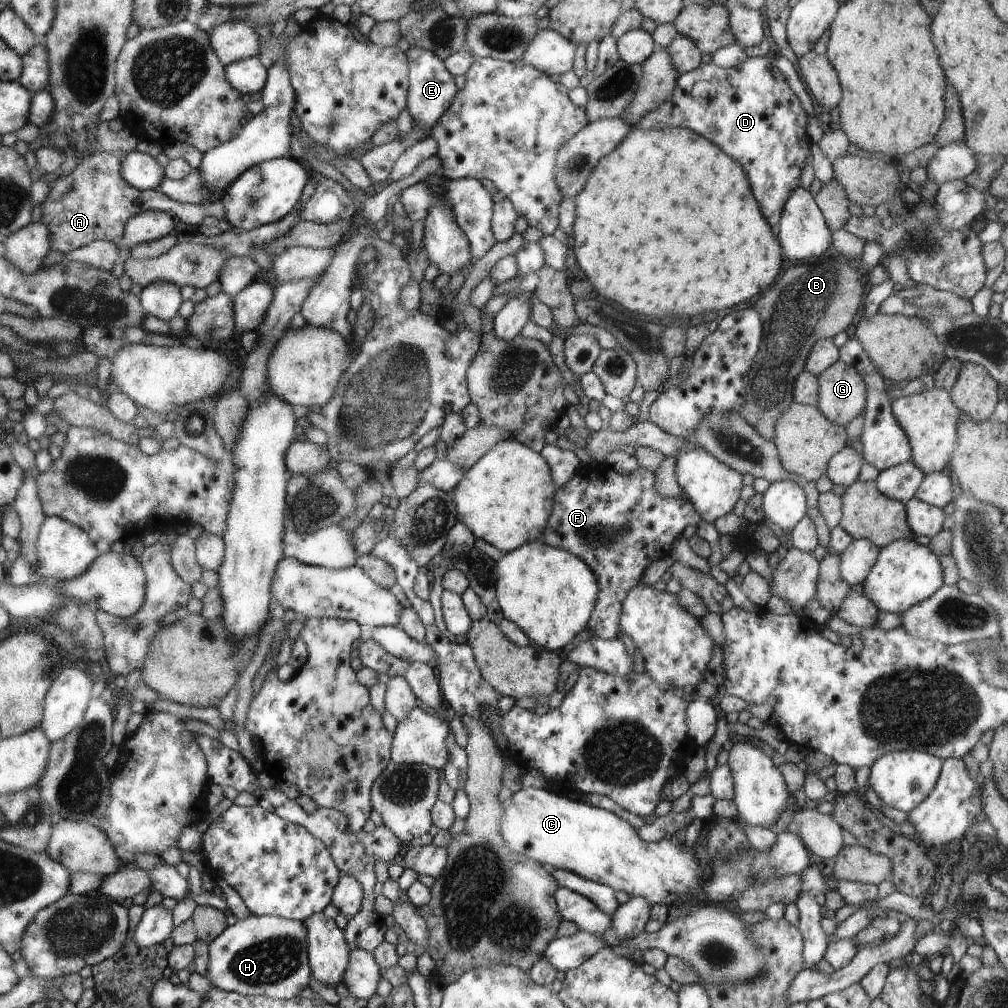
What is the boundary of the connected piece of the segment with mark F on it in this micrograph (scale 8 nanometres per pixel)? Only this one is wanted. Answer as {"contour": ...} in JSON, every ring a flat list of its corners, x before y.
{"contour":[[606,463,582,465,574,477,558,489,552,504,552,514,548,518,548,526,541,538,542,542,558,549,564,549,573,556,584,560,598,582,599,595,588,628,593,638,614,639,618,637,622,602,628,592,639,584,647,568,654,561,667,558,671,554,674,540,681,536,687,526,699,528,703,519,695,507,682,498,662,498,654,488,655,474,638,468,630,474,620,474]]}

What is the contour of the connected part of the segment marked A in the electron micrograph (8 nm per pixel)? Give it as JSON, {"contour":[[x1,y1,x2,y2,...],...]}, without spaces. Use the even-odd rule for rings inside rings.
{"contour":[[105,151,96,152,94,156,80,160,77,168,74,168,68,176,64,175,55,180,40,208,42,208,40,222,44,226,51,226,49,248,64,254,97,241,112,242,119,249,128,220,142,212,164,212,190,225,202,225,206,217,214,217,221,222,226,218,226,210,221,199,214,203,182,203,172,200,170,196,158,190,140,191,130,186,122,178,121,158]]}

